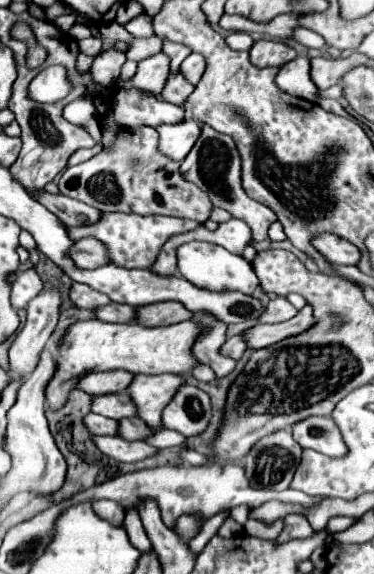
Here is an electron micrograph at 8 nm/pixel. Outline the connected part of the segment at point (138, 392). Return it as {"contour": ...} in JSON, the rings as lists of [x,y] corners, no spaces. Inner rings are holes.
{"contour":[[[134,375],[132,383],[126,387],[130,399],[138,407],[136,415],[150,423],[150,427],[162,427],[160,413],[170,403],[176,389],[184,383],[178,375]]]}

